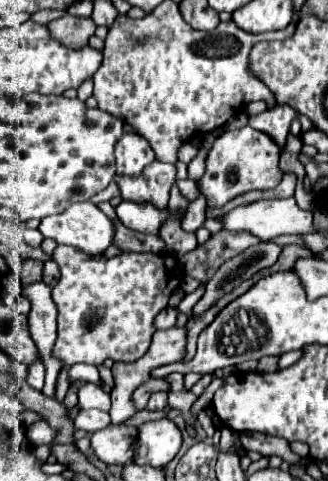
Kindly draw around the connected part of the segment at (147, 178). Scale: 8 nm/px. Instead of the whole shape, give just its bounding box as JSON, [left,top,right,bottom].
[116,162,176,206]

